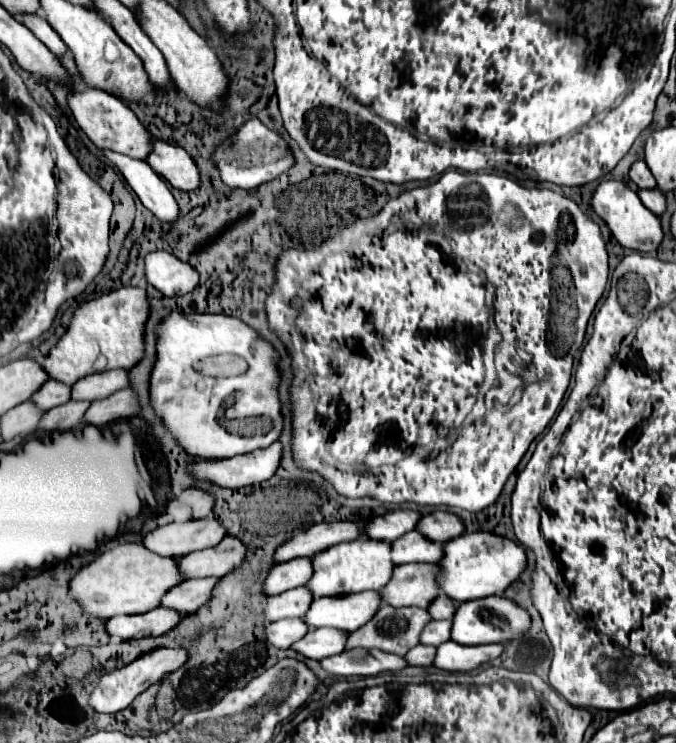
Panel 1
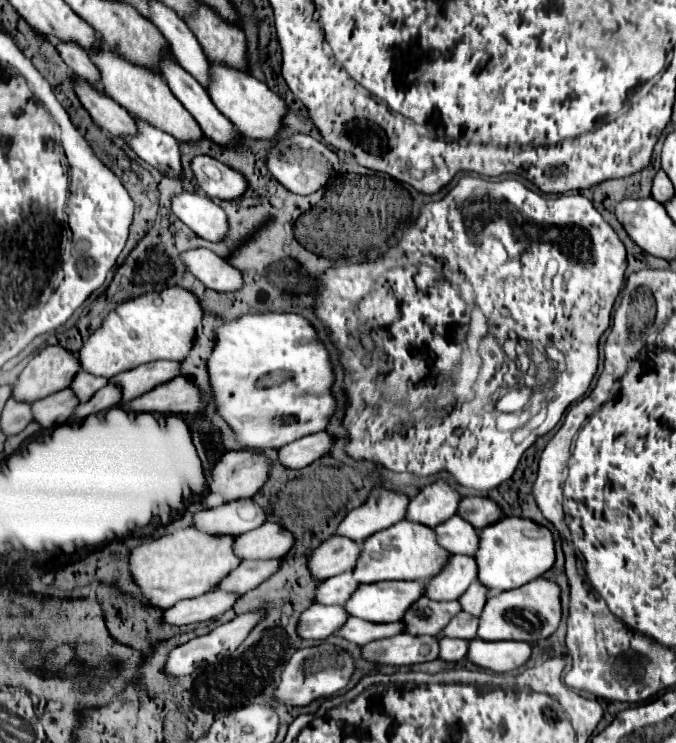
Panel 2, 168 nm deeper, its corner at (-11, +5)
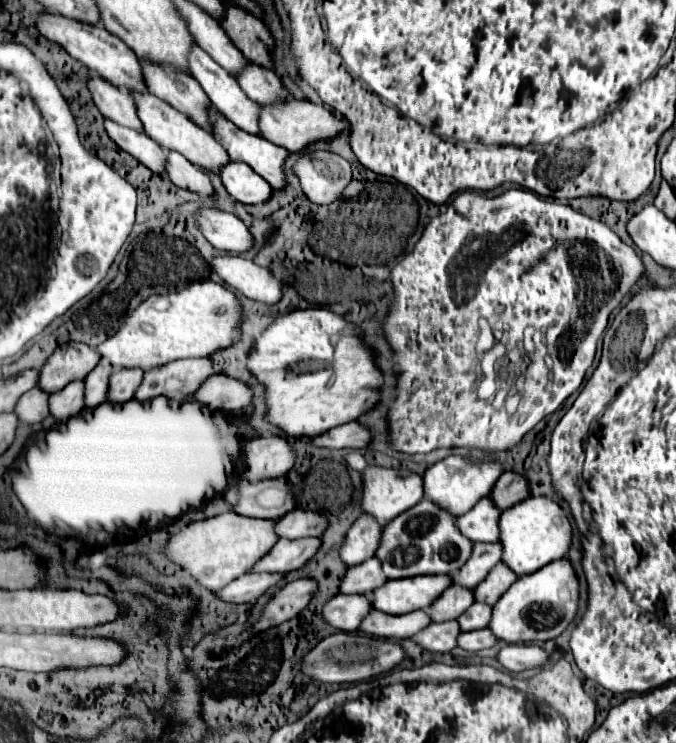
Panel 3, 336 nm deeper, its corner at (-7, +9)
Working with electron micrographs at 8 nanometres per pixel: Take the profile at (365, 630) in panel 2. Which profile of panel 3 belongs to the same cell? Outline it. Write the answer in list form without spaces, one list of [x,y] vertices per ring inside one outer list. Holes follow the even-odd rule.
[[[374,610],[362,622],[362,630],[372,636],[380,636],[380,638],[402,640],[402,638],[412,638],[416,632],[424,630],[430,622],[432,622],[432,618],[424,610],[414,610],[408,614],[400,614],[400,616]]]

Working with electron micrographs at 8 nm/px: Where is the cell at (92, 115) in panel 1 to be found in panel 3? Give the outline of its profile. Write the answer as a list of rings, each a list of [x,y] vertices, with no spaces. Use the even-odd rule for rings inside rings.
[[[178,152],[168,154],[166,168],[170,174],[170,182],[176,184],[178,188],[186,188],[186,190],[200,194],[200,196],[212,196],[214,194],[214,186],[212,186],[208,174],[204,174],[200,168],[190,164]]]

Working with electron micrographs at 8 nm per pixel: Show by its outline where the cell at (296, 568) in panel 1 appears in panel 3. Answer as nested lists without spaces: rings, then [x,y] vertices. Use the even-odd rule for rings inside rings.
[[[360,516],[356,524],[348,530],[348,536],[344,540],[344,548],[340,550],[342,560],[348,566],[362,564],[364,560],[376,556],[376,550],[382,540],[382,530],[384,526],[374,518],[374,516]]]

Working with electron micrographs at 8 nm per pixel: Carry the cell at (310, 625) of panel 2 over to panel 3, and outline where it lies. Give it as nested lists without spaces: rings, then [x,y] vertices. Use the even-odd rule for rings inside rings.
[[[338,594],[324,606],[324,620],[340,630],[354,632],[370,612],[372,600],[366,594]]]

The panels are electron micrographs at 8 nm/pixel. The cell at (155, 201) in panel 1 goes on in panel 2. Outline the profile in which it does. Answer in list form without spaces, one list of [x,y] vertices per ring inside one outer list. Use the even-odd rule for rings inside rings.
[[[180,192],[170,198],[172,214],[182,220],[190,230],[210,242],[218,242],[226,236],[226,214],[210,198],[196,192]]]

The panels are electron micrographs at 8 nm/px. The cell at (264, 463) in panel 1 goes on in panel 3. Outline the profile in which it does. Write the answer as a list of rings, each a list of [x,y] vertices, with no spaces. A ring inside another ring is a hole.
[[[350,422],[350,424],[342,424],[338,428],[332,428],[330,432],[324,432],[322,436],[314,438],[316,446],[326,446],[326,448],[354,448],[354,450],[362,450],[370,444],[372,440],[372,432],[358,424],[358,422]]]

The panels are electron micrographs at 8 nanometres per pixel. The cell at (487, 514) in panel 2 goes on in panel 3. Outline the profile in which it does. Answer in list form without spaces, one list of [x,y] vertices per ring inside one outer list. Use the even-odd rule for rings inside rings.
[[[504,472],[502,478],[496,482],[490,500],[494,500],[500,510],[506,510],[530,496],[530,484],[522,474],[516,472]]]

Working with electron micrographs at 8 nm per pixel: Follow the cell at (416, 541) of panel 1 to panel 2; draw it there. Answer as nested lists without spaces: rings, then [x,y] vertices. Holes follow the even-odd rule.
[[[452,516],[446,522],[438,524],[434,528],[434,534],[436,534],[438,544],[450,554],[472,556],[478,544],[476,530],[466,520],[460,520],[460,516]]]

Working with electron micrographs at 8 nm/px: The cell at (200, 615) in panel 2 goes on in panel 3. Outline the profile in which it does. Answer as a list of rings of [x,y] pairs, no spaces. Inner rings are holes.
[[[260,572],[260,574],[244,574],[236,578],[232,584],[222,588],[218,596],[224,602],[234,602],[234,604],[244,604],[244,602],[254,602],[260,598],[268,588],[278,584],[284,578],[284,574],[270,574],[270,572]]]

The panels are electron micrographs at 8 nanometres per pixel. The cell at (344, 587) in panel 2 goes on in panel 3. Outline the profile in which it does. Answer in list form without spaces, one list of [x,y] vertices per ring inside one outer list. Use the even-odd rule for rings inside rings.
[[[378,558],[366,560],[364,564],[352,566],[340,584],[342,594],[368,594],[388,582],[388,576],[382,572]]]

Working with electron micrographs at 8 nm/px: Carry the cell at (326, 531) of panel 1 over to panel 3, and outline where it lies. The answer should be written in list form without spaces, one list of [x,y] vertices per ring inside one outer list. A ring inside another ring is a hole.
[[[352,450],[344,456],[346,464],[354,470],[360,470],[364,474],[364,498],[362,498],[362,512],[370,512],[380,520],[384,526],[392,522],[398,514],[404,510],[416,506],[424,498],[424,480],[420,474],[412,470],[394,470],[394,468],[378,468],[378,466],[368,466],[364,456],[358,450]]]

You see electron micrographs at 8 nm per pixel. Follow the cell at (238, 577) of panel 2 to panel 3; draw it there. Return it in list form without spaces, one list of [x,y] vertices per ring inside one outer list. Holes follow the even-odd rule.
[[[298,538],[298,540],[278,540],[278,544],[258,560],[252,572],[292,572],[302,568],[312,556],[316,556],[322,546],[322,538]]]

